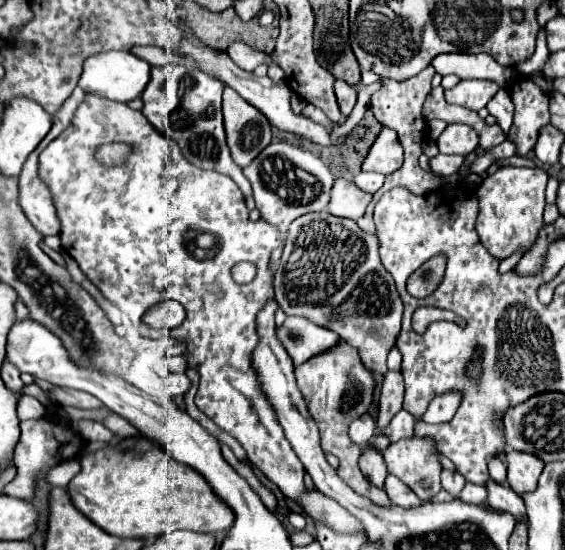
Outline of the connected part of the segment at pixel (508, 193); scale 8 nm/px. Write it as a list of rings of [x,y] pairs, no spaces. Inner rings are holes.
[[[507,165],[507,167],[499,167],[477,189],[479,215],[475,229],[485,249],[499,261],[511,257],[517,251],[527,253],[533,247],[533,241],[537,241],[537,233],[541,231],[541,225],[545,225],[543,209],[545,209],[547,181],[549,175],[543,169]]]

